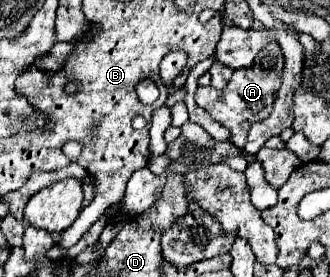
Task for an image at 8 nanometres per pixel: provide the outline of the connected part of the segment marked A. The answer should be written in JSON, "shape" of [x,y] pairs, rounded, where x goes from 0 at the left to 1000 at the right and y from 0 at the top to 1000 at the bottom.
{"shape":[[[818,148],[806,170],[806,242],[794,235],[764,235],[752,249],[721,249],[709,256],[703,285],[691,292],[691,314],[685,321],[642,321],[642,314],[600,314],[594,321],[594,372],[624,394],[673,458],[685,458],[703,487],[697,487],[697,509],[721,531],[721,538],[739,538],[739,516],[745,516],[745,480],[758,466],[764,444],[776,437],[794,437],[818,415],[824,401],[824,379],[830,379],[830,350],[836,350],[836,329],[848,321],[848,300],[855,300],[855,249],[861,249],[861,199],[855,199],[855,177],[836,148]]]}

